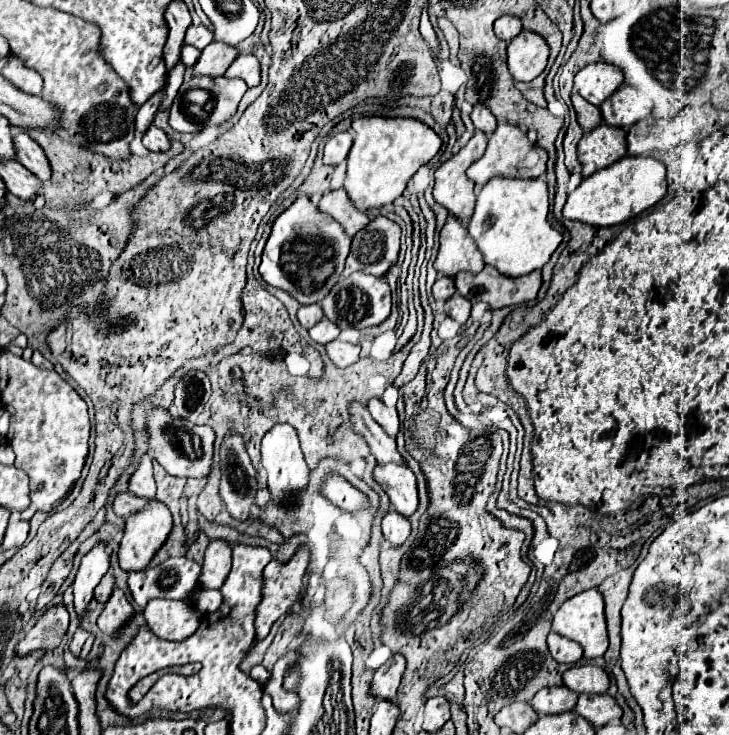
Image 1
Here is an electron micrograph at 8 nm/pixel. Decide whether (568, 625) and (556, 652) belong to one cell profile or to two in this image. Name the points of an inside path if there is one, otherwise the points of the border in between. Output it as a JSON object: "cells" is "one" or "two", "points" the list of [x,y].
{"cells":"two","points":[[552,631],[580,644],[584,652],[584,659]]}

